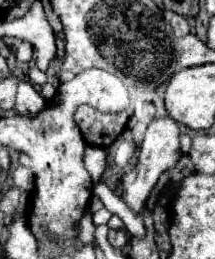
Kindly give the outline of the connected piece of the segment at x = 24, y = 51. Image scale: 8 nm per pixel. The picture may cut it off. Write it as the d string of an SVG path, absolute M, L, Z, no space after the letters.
M22 40L20 46L18 46L18 50L16 50L16 58L20 62L30 62L32 54L34 54L34 44L30 44L28 40Z

